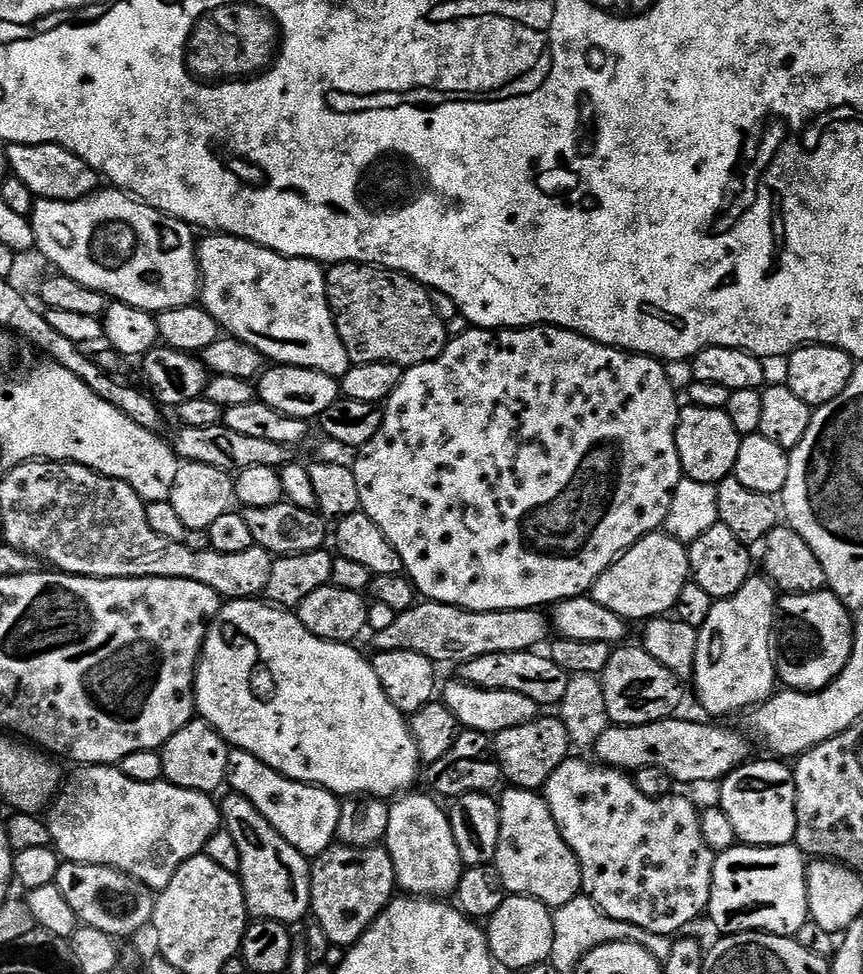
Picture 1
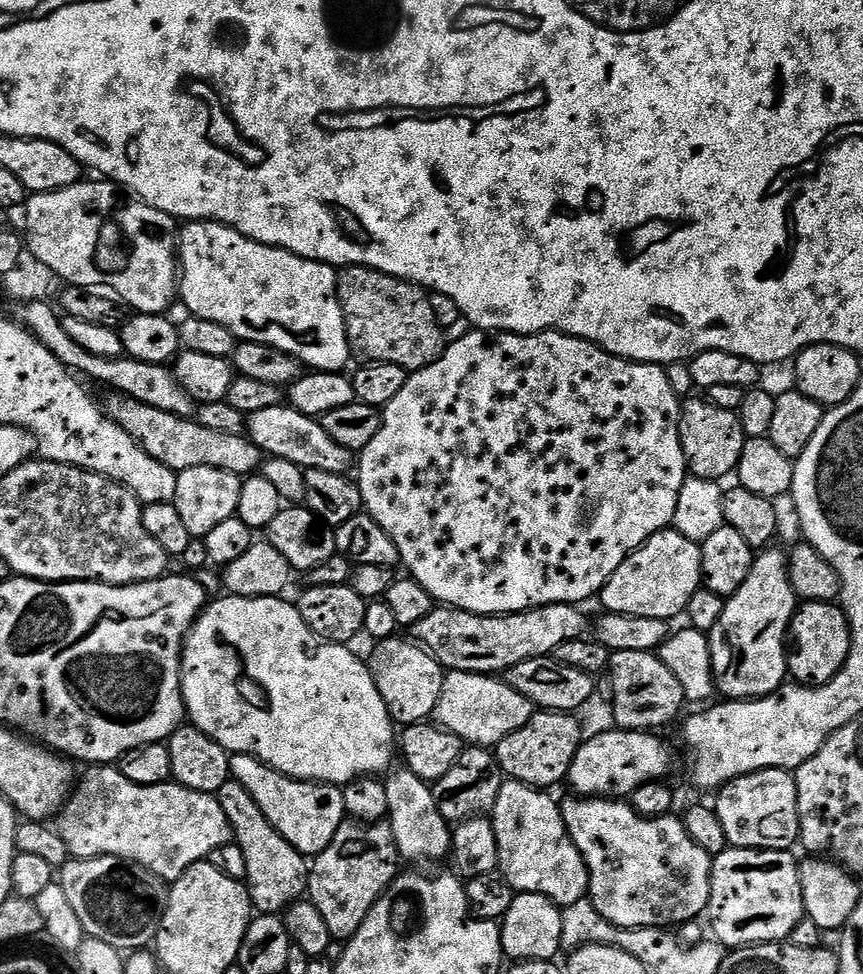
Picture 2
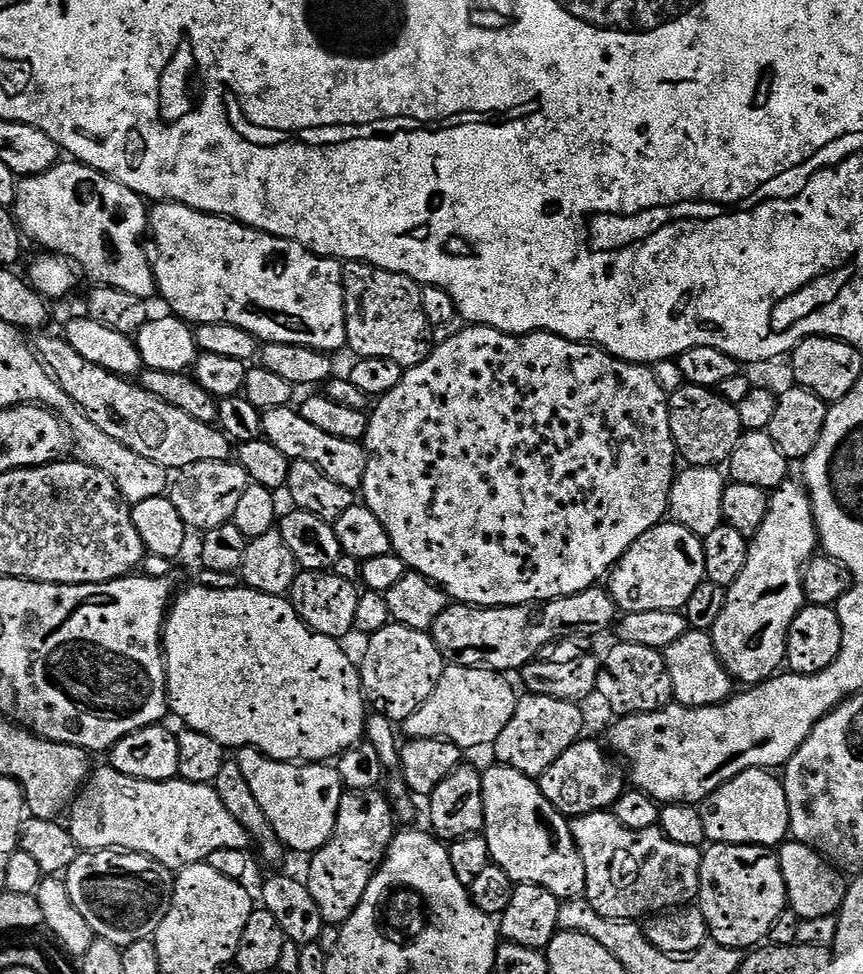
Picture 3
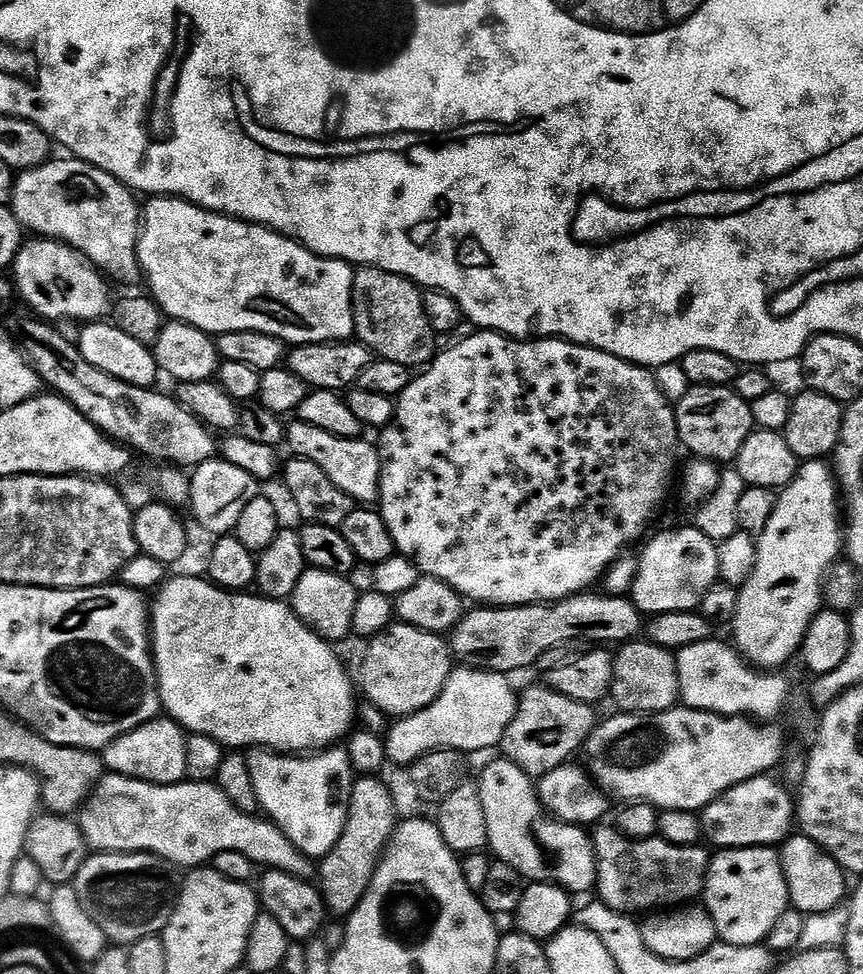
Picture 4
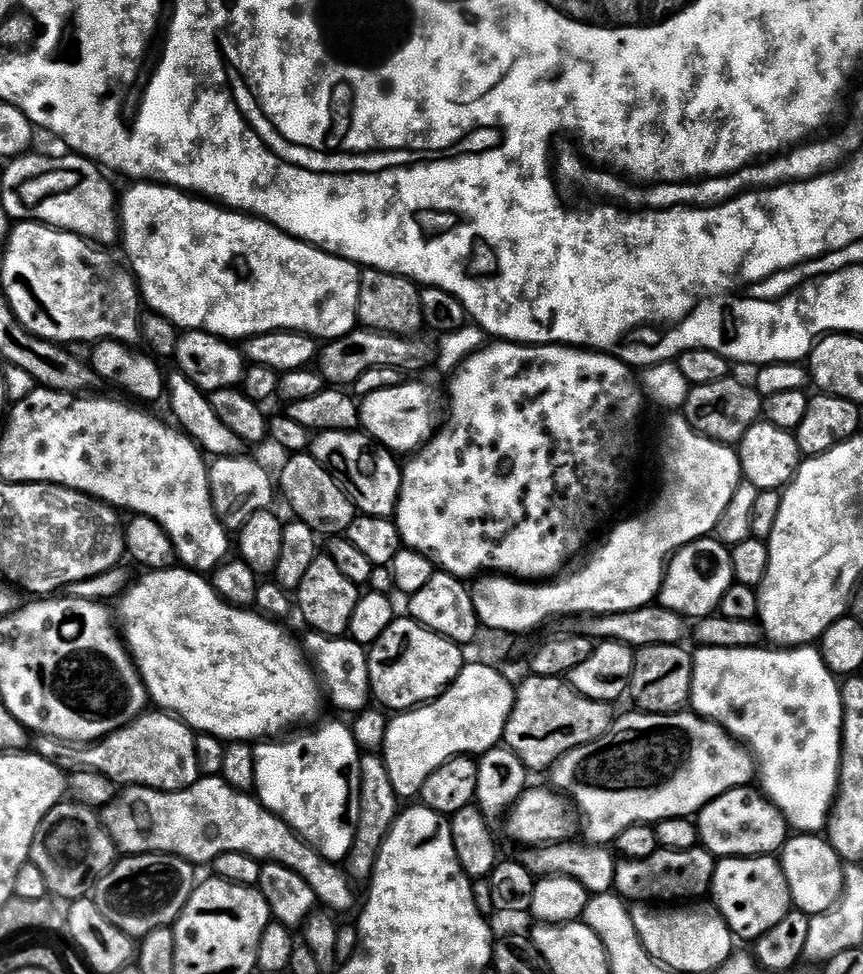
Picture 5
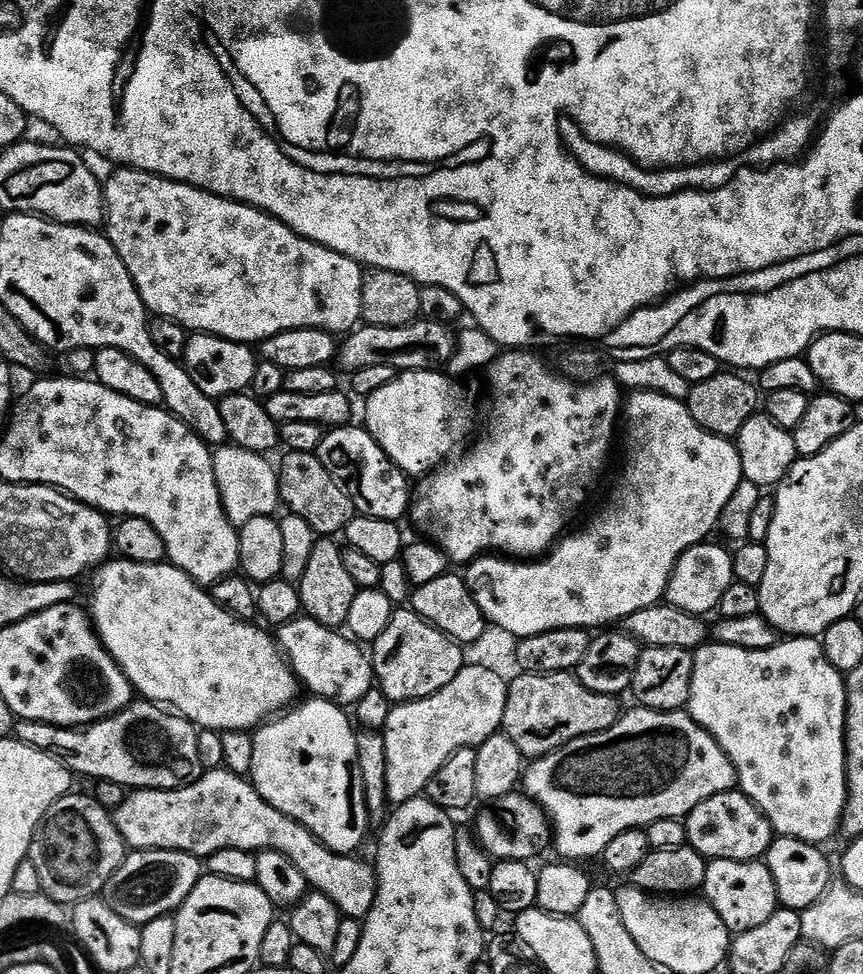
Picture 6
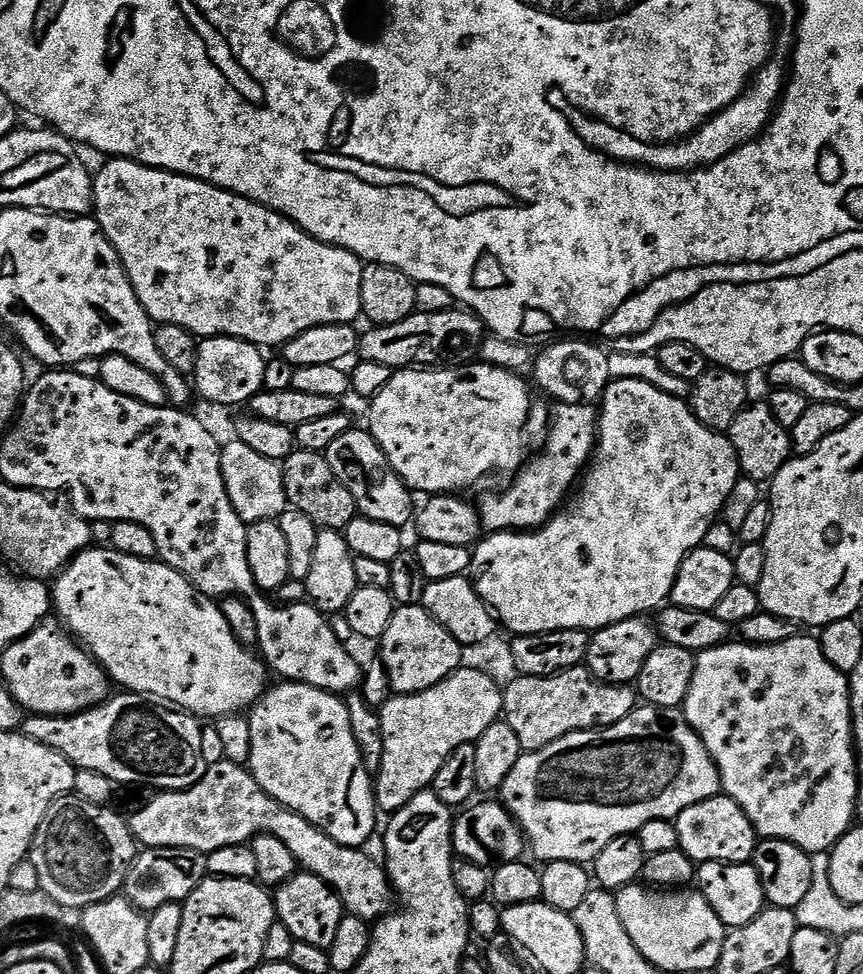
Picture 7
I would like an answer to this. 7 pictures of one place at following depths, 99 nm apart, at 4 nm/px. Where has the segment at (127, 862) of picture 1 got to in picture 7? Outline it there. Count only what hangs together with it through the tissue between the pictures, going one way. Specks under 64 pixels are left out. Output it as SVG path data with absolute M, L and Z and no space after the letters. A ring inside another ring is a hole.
M223 760L209 767L208 773L197 784L184 788L180 792L161 791L153 795L149 804L144 804L128 820L128 828L137 845L144 848L189 848L202 853L210 853L222 846L238 846L248 844L257 836L273 836L278 838L285 846L290 846L290 854L294 854L297 865L303 871L322 878L338 894L338 898L344 904L347 915L357 916L369 922L375 922L391 913L394 908L394 889L391 880L388 879L388 869L379 859L367 856L367 851L342 846L334 842L318 826L306 822L294 810L282 806L258 782L253 778L251 771L245 765L232 764L229 760Z

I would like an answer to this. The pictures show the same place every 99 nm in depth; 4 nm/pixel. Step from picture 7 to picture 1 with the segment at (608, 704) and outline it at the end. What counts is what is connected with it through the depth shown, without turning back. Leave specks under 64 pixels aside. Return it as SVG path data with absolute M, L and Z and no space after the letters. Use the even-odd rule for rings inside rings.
M555 715L543 716L531 720L526 726L514 726L510 730L495 733L494 747L500 774L511 787L543 789L562 762L569 759L568 747L573 747L574 741L568 736L566 726Z

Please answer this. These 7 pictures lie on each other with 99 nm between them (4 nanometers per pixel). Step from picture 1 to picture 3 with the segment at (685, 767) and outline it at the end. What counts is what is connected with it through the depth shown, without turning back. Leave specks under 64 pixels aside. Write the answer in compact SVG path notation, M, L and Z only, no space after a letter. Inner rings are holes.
M581 738L581 740L566 750L558 762L550 770L539 777L538 783L542 794L562 815L569 818L586 816L591 812L611 809L626 791L626 772L615 764L617 761L606 751L605 745L599 744L599 739ZM604 748L605 752L604 753ZM608 756L609 757L608 757ZM612 760L613 761L612 761Z

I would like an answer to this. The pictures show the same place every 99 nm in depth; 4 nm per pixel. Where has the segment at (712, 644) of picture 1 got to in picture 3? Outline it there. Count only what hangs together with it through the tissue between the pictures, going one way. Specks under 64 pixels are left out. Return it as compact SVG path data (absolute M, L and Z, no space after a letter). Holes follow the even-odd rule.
M785 480L771 493L766 522L756 531L748 550L748 562L740 577L728 589L726 610L722 612L722 618L718 618L710 633L712 644L720 655L724 668L731 673L733 681L740 683L741 680L744 686L755 686L771 680L785 667L792 624L806 607L805 569L817 555L818 531L808 489L803 483L795 484L794 480Z

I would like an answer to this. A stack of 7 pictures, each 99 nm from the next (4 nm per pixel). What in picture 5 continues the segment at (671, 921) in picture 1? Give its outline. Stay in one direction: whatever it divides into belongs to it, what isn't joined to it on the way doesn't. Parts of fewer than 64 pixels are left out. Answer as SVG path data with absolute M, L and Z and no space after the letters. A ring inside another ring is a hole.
M702 846L690 850L660 848L641 860L621 859L616 865L614 891L629 902L696 902L709 895L717 857Z

